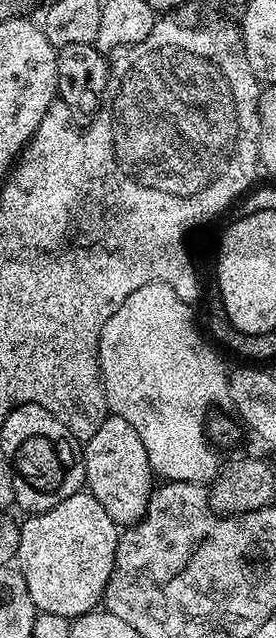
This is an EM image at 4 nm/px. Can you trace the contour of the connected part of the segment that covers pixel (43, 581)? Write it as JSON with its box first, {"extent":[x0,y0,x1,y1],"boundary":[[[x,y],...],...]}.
{"extent":[16,489,120,621],"boundary":[[[86,489],[47,508],[47,511],[42,511],[31,519],[21,520],[16,567],[24,577],[24,585],[28,585],[28,597],[32,597],[35,612],[56,613],[56,617],[72,621],[95,610],[103,602],[116,561],[120,527],[112,521],[112,517],[108,517],[104,505],[100,505],[100,501],[96,501],[96,497]]]}

